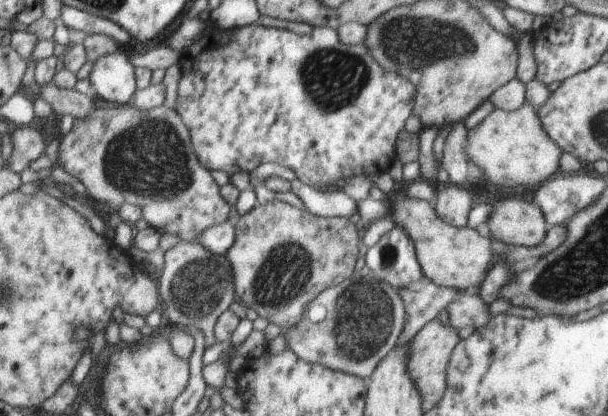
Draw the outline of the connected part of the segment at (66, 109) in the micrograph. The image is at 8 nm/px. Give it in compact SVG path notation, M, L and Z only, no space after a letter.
M53 82L40 85L38 97L51 104L58 118L62 115L72 115L76 119L82 119L95 108L91 92L83 94L75 89L60 89Z

